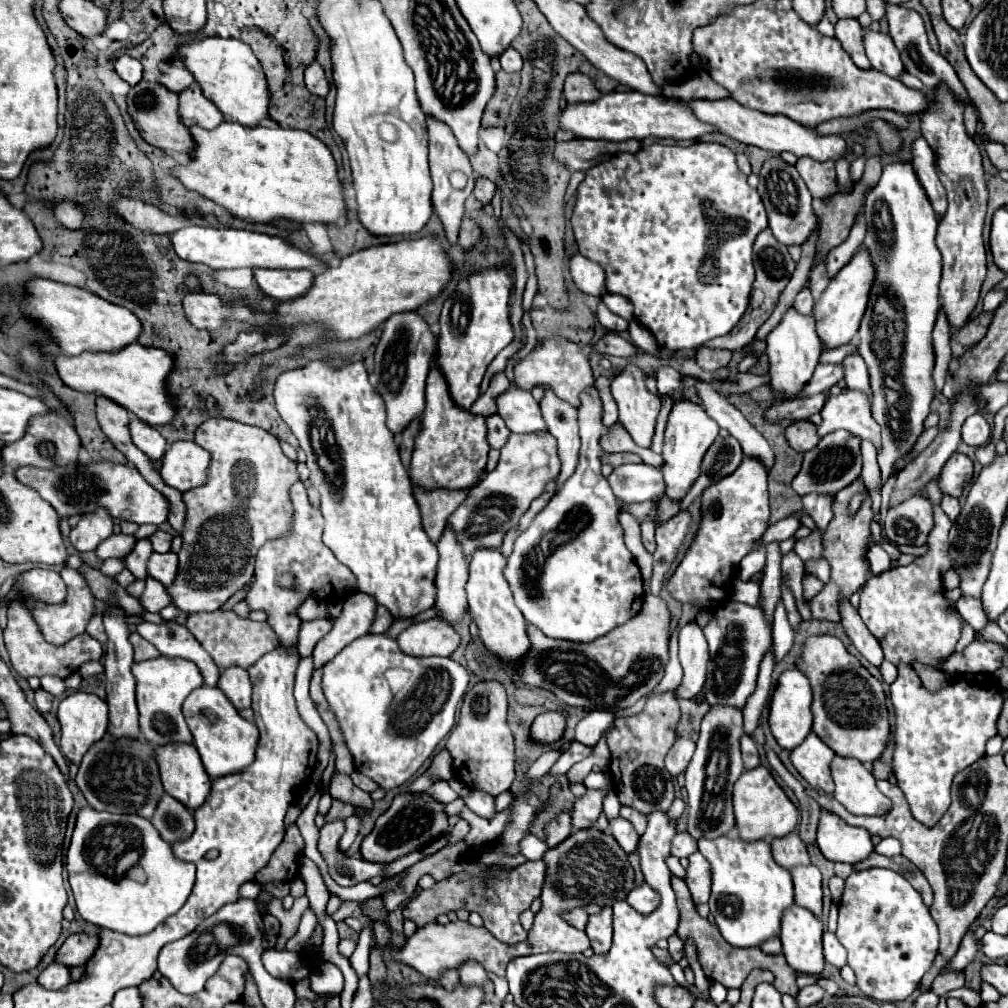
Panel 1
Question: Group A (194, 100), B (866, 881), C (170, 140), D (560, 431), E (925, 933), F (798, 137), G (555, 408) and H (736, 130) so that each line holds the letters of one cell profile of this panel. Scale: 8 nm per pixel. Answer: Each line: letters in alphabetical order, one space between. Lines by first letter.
A
B E
C
D G
F H

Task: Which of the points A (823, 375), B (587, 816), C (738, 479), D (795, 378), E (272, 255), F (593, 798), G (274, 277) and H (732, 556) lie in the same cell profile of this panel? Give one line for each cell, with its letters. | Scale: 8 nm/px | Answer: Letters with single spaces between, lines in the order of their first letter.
A
B F
C H
D
E
G

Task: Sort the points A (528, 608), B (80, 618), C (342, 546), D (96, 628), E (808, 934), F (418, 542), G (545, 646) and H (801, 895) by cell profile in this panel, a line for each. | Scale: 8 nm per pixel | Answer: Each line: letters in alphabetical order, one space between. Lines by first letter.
A
B
C F
D
E
G
H

